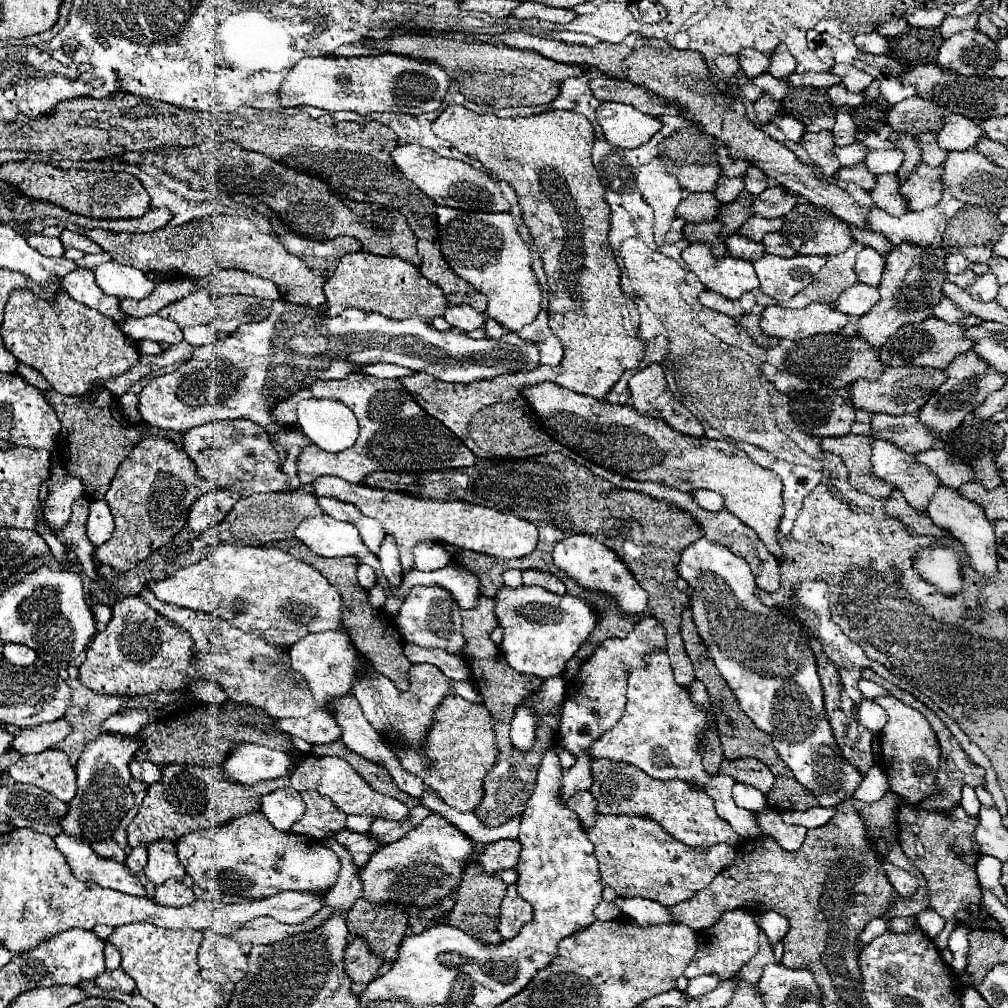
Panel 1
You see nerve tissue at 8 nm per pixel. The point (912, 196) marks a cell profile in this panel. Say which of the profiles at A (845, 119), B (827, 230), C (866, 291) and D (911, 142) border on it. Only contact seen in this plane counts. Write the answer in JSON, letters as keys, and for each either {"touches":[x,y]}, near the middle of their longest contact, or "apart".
{"A":"apart","B":"apart","C":"apart","D":{"touches":[910,171]}}

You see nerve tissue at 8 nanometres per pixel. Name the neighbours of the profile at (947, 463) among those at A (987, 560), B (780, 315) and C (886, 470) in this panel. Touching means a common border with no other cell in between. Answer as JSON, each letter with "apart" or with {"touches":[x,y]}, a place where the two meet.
{"A":{"touches":[949,486]},"B":"apart","C":{"touches":[929,468]}}

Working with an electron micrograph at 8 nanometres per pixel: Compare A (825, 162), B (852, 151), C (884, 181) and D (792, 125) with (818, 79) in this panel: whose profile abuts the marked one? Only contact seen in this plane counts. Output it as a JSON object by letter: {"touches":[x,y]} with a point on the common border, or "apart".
{"A":"apart","B":"apart","C":"apart","D":"apart"}

